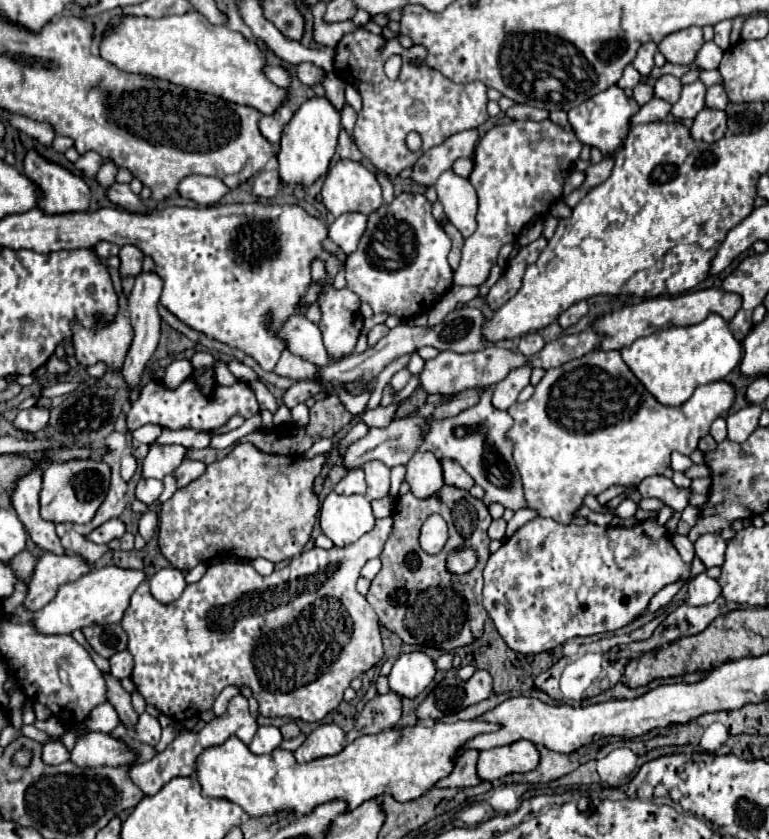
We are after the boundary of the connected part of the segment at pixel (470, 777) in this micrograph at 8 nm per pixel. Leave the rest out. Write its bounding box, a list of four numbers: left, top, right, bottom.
[435,750,481,788]

